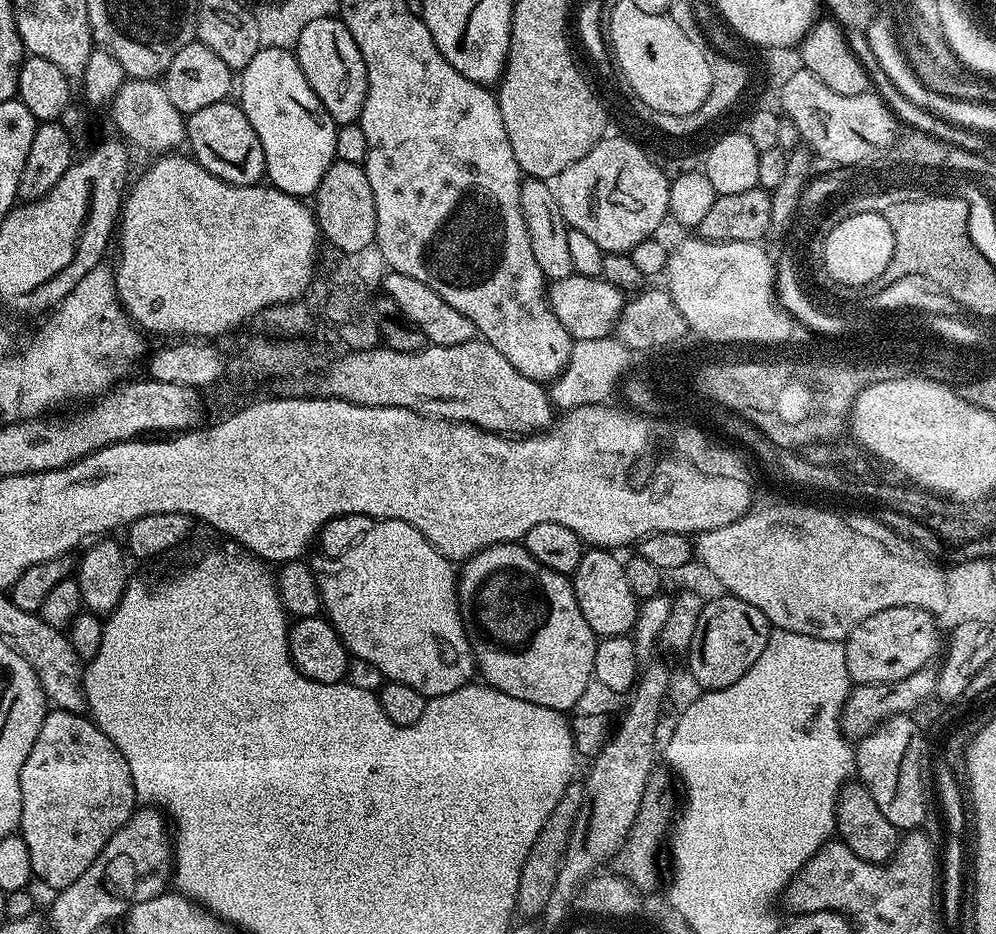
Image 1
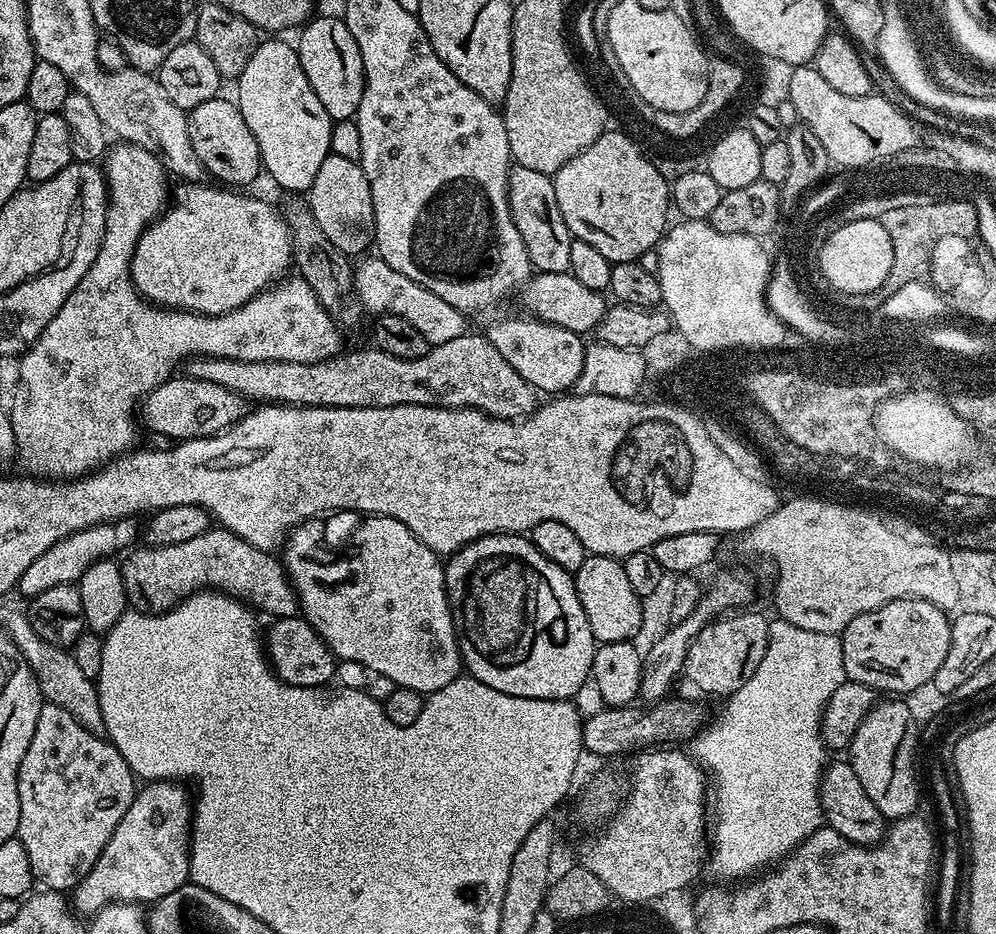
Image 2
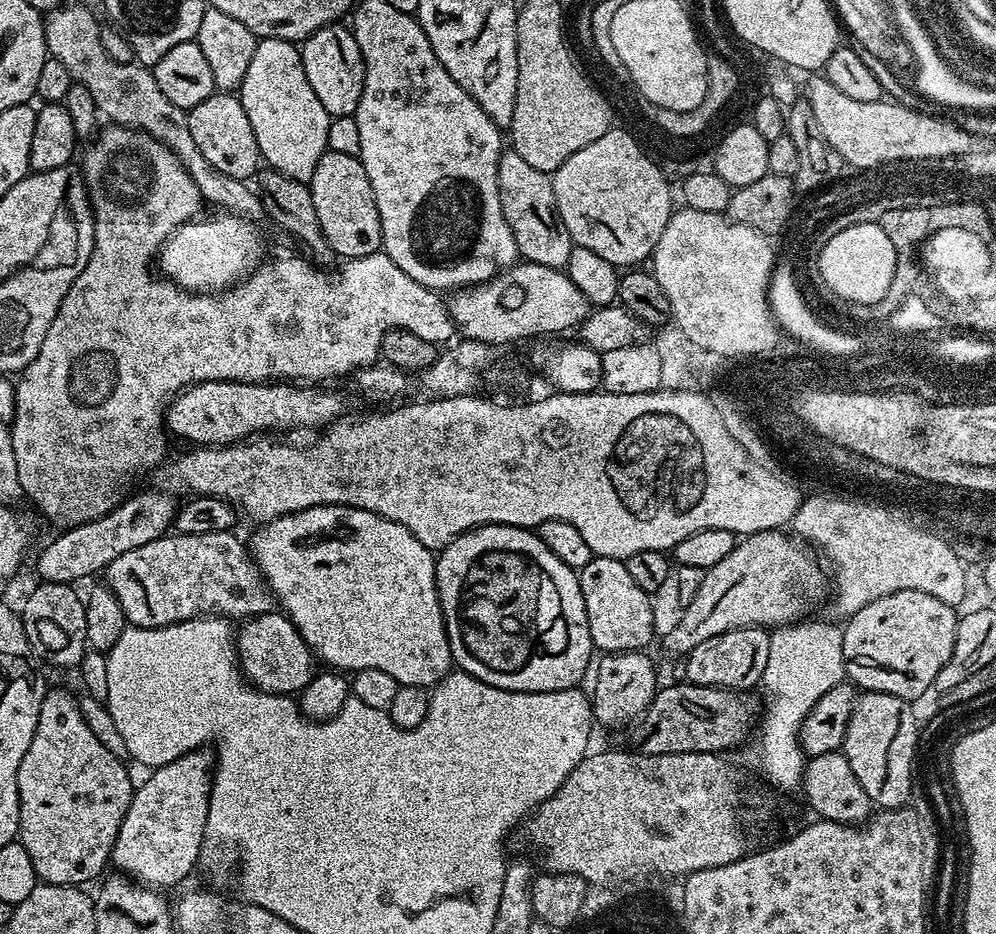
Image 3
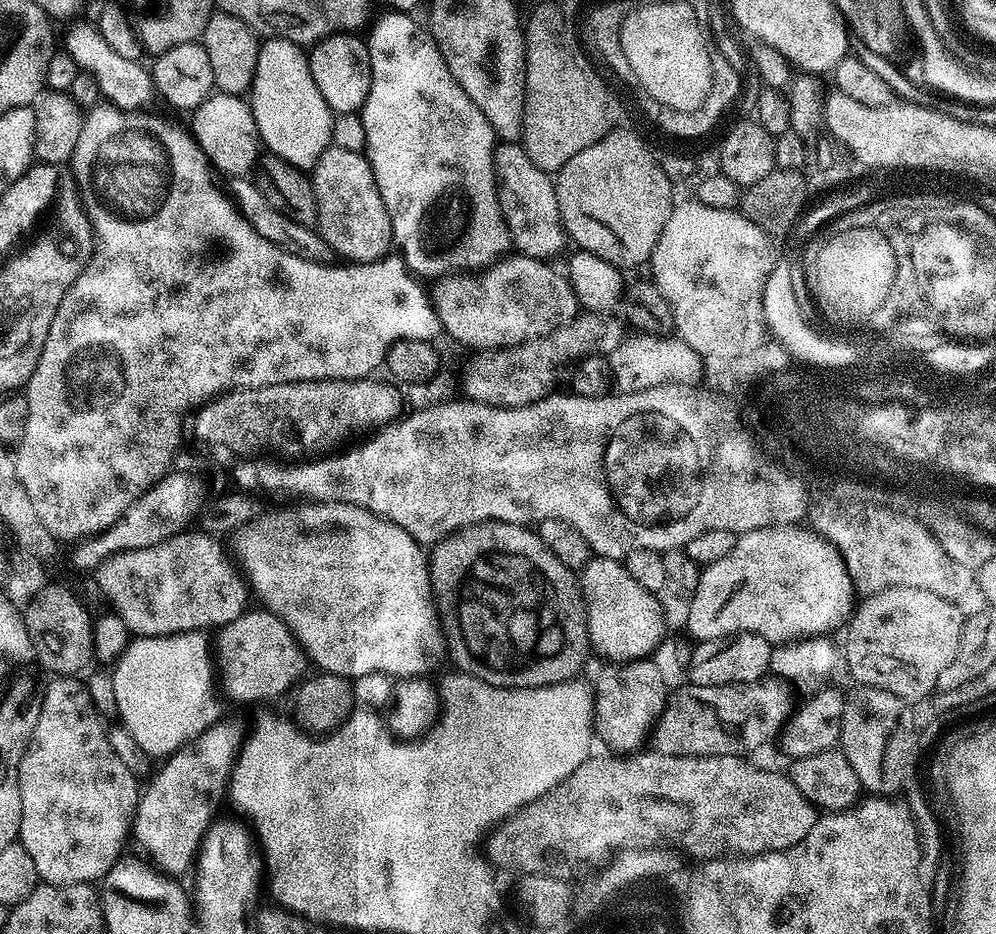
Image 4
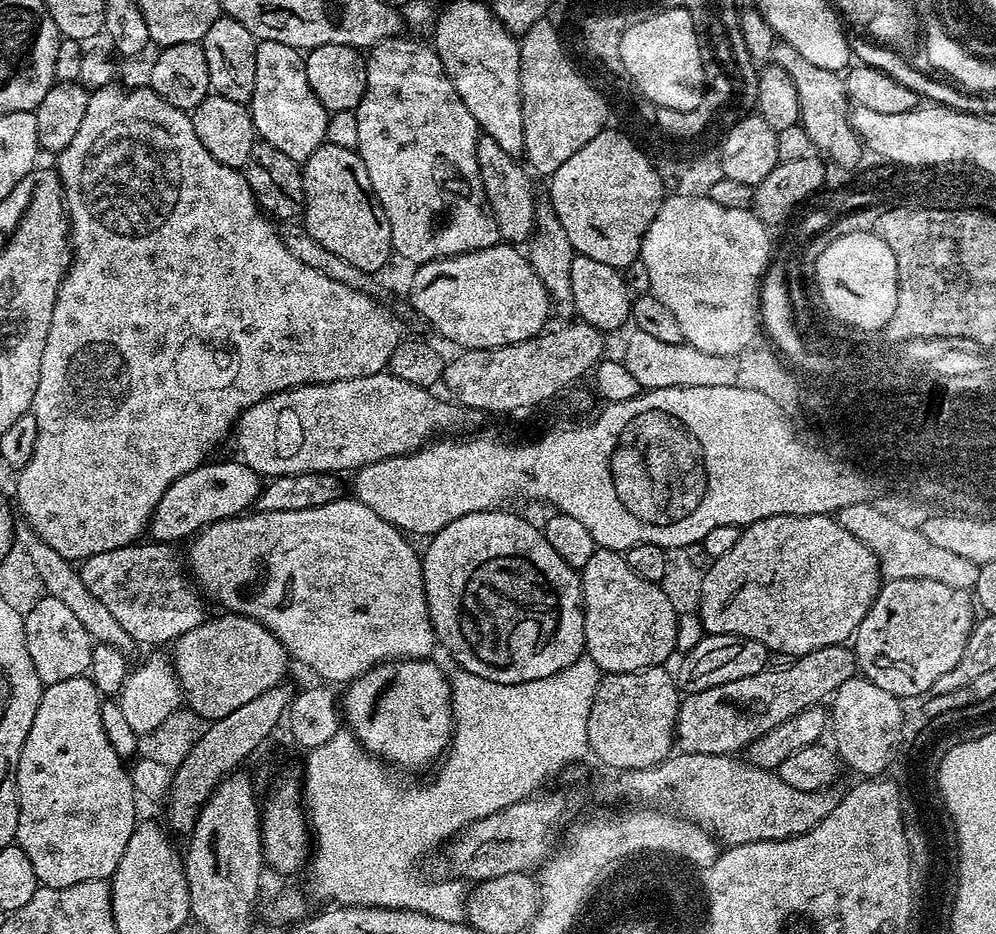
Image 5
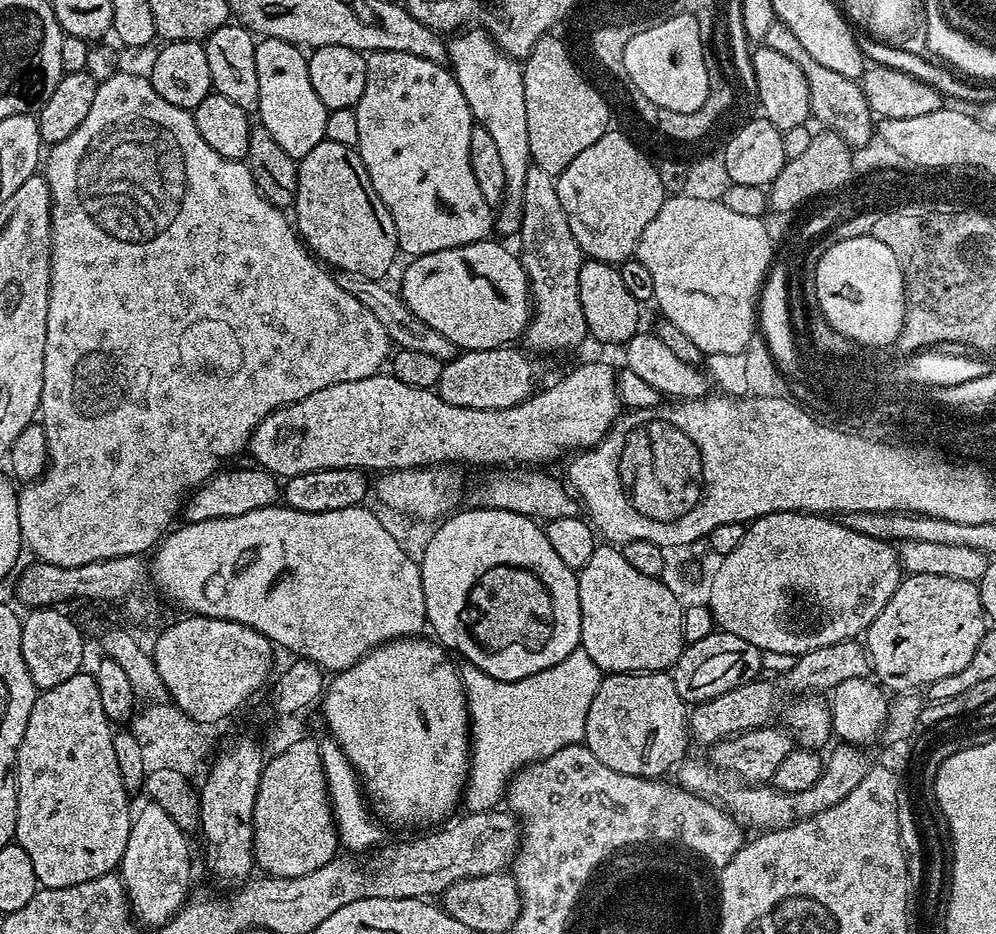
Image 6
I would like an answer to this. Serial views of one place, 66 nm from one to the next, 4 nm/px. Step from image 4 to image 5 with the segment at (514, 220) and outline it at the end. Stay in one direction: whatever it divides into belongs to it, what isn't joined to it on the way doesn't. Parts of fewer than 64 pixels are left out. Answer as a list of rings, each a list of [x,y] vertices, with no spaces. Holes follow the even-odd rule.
[[[481,135],[478,142],[478,174],[482,174],[482,186],[486,190],[488,205],[492,208],[501,241],[520,246],[531,240],[532,232],[536,229],[538,197],[532,189],[533,177],[529,169],[517,157],[506,154],[506,150],[502,150],[494,138]]]

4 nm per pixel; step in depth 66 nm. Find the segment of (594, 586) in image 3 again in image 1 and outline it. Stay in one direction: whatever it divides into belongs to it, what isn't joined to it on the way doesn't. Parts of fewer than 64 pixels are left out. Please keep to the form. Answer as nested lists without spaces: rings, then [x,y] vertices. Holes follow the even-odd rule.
[[[595,546],[589,547],[582,562],[578,562],[578,570],[570,577],[582,618],[586,618],[590,630],[600,638],[622,636],[631,633],[636,626],[638,601],[630,590],[630,582],[626,582],[621,557],[616,556],[619,555]]]

